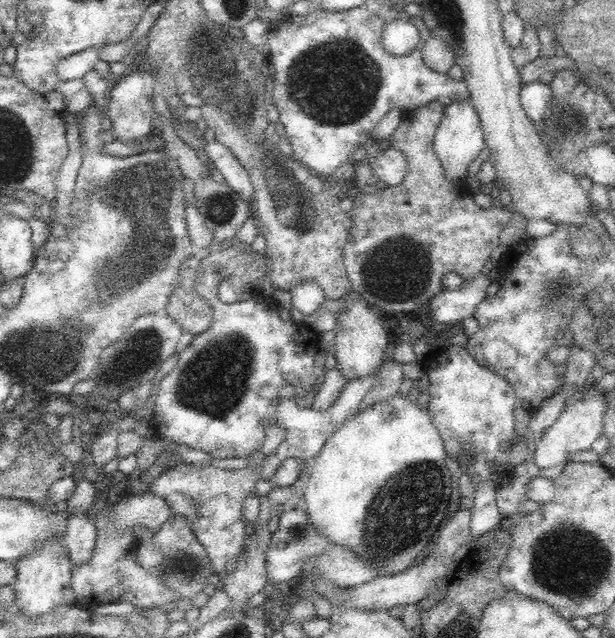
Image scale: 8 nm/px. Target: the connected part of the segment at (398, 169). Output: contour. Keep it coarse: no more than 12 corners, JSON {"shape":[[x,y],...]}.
{"shape":[[390,146],[366,162],[380,183],[403,183],[407,160]]}

